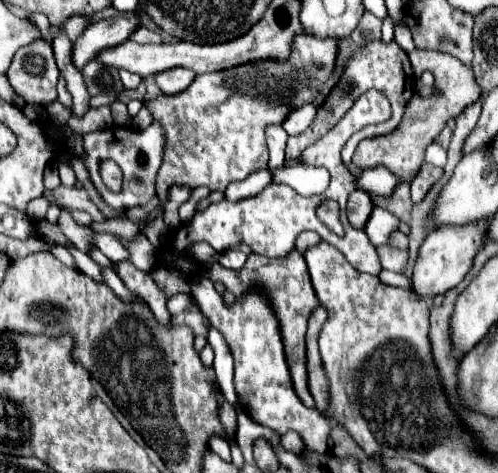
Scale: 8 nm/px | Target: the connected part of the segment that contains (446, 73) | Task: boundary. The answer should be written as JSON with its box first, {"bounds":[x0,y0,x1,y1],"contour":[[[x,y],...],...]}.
{"bounds":[352,50,481,182],"contour":[[[413,50],[409,54],[409,60],[413,68],[414,76],[422,69],[431,72],[435,77],[435,94],[429,98],[411,98],[405,110],[405,120],[401,120],[401,128],[393,132],[393,136],[383,138],[369,138],[363,140],[356,149],[352,162],[363,171],[375,166],[385,166],[395,176],[401,176],[403,182],[413,180],[415,172],[423,164],[423,152],[427,144],[431,144],[439,132],[445,128],[445,124],[451,118],[457,118],[467,106],[481,100],[481,88],[473,78],[471,66],[459,62],[455,56],[445,52],[433,52],[433,50]]]}

